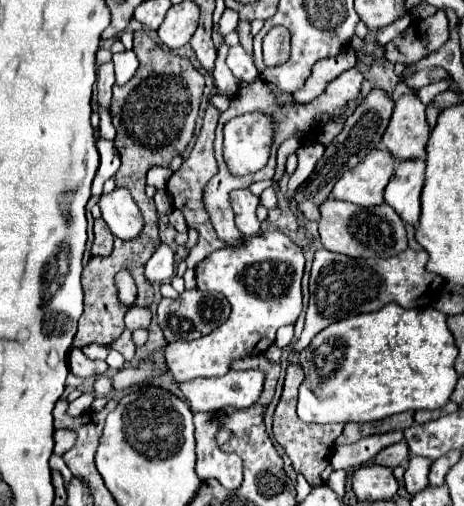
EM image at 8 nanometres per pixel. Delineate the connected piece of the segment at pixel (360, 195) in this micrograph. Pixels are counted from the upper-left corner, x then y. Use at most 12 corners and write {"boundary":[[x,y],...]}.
{"boundary":[[374,149],[334,185],[362,207],[384,203],[394,157]]}

